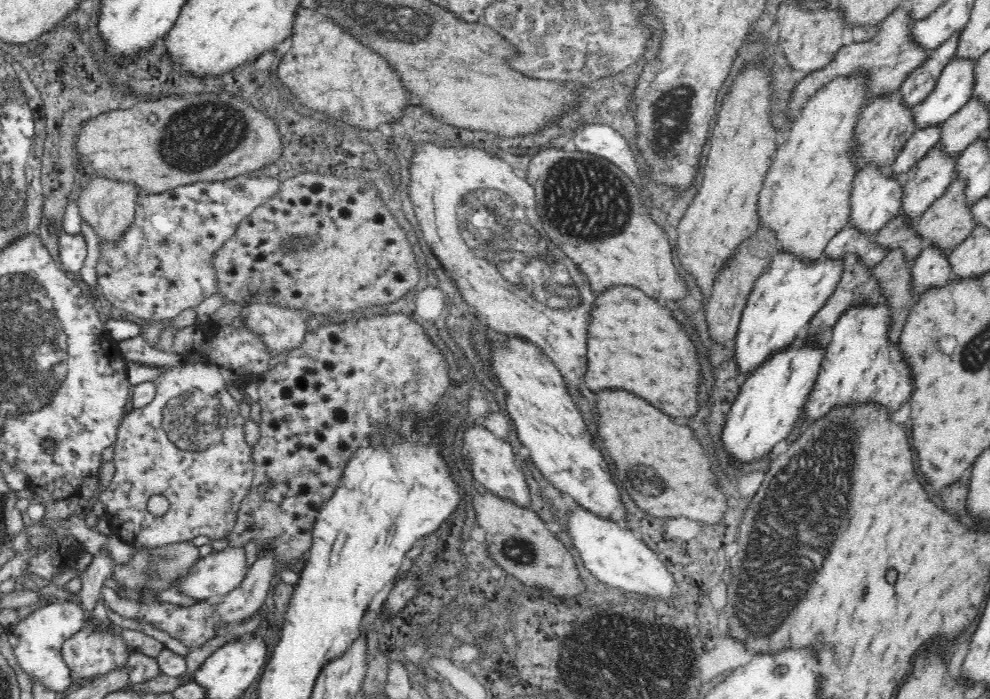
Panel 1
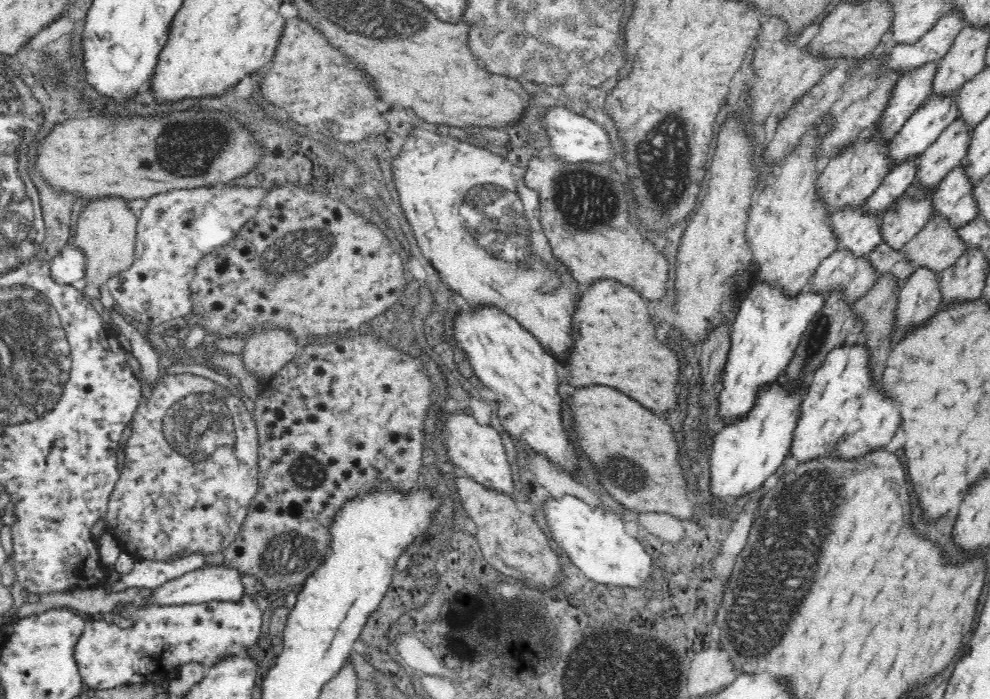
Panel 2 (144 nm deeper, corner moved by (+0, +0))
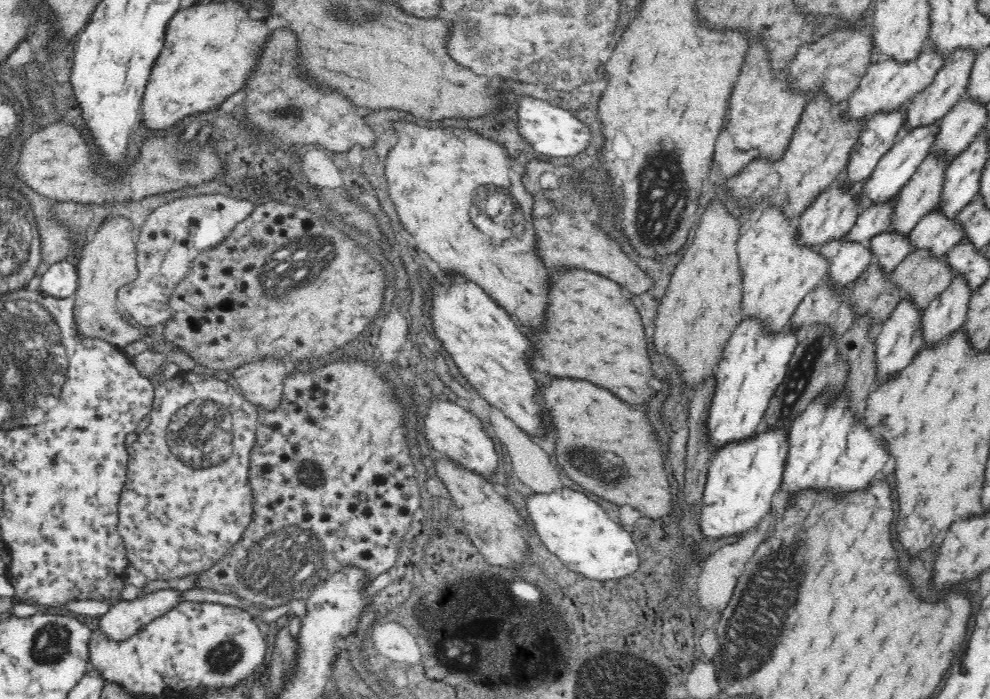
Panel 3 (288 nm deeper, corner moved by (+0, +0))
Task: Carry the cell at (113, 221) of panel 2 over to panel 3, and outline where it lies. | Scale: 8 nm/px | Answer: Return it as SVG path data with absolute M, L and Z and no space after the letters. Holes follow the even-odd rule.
M124 216L112 218L104 222L92 240L82 246L82 258L78 262L78 292L76 300L76 324L86 336L100 336L114 344L116 348L126 348L142 340L142 332L136 324L130 324L124 314L120 314L120 304L116 298L116 290L126 282L134 282L138 278L138 244L136 244L134 220Z

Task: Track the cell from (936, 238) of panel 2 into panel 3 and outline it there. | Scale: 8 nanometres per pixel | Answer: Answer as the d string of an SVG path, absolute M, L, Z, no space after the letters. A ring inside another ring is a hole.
M914 248L894 270L892 282L904 290L904 296L910 294L920 310L926 310L956 274L958 272L948 266L946 254L938 256L930 250Z

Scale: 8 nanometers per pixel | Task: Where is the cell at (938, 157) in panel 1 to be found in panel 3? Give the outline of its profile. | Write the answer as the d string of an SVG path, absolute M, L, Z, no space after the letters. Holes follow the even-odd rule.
M886 228L872 236L870 248L876 254L876 262L880 262L882 270L886 274L894 274L904 256L908 256L914 250L912 234L902 234L894 228Z

